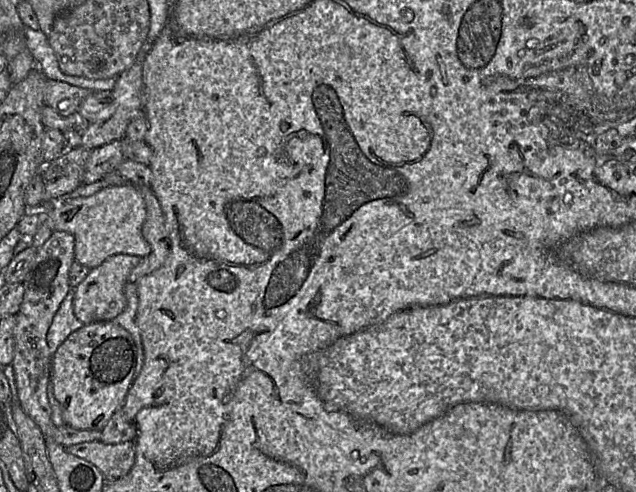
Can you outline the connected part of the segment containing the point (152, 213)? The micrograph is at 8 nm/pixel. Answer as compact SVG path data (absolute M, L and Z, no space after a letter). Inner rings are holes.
M151 186L138 189L144 198L147 211L142 234L149 243L151 252L130 272L128 282L133 283L160 268L170 253L170 240L161 205Z

